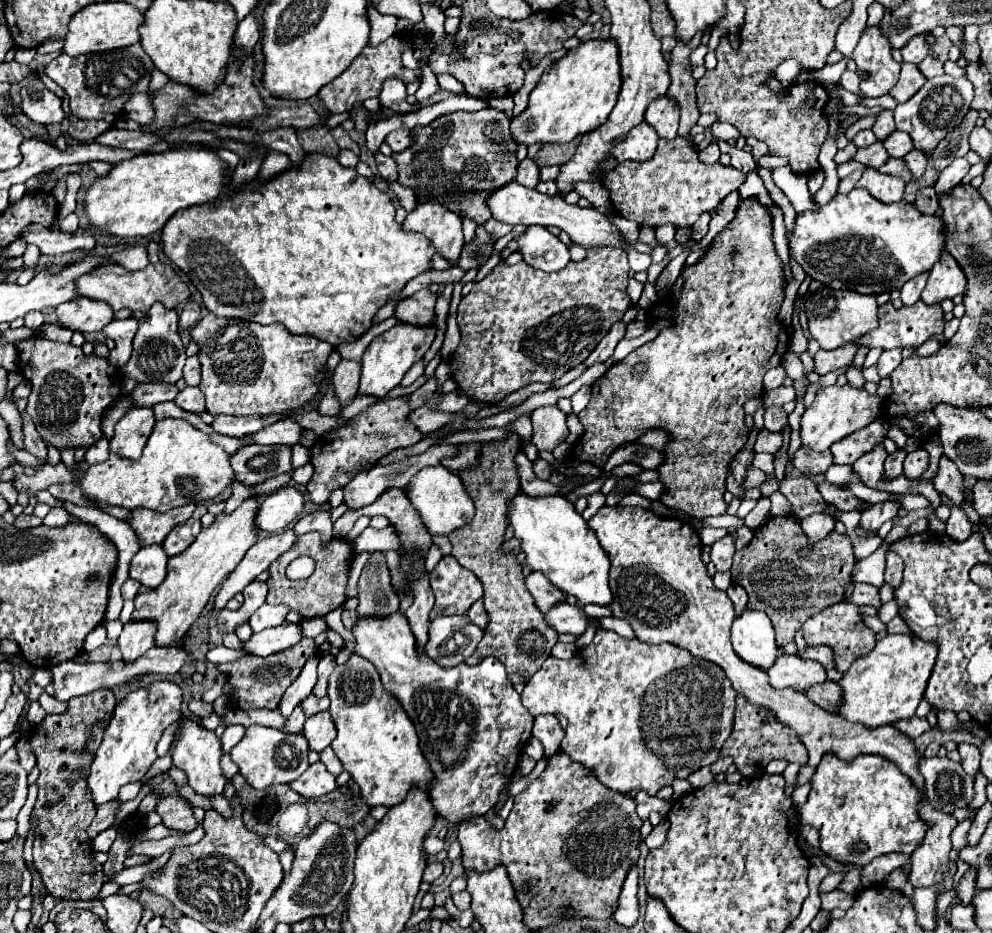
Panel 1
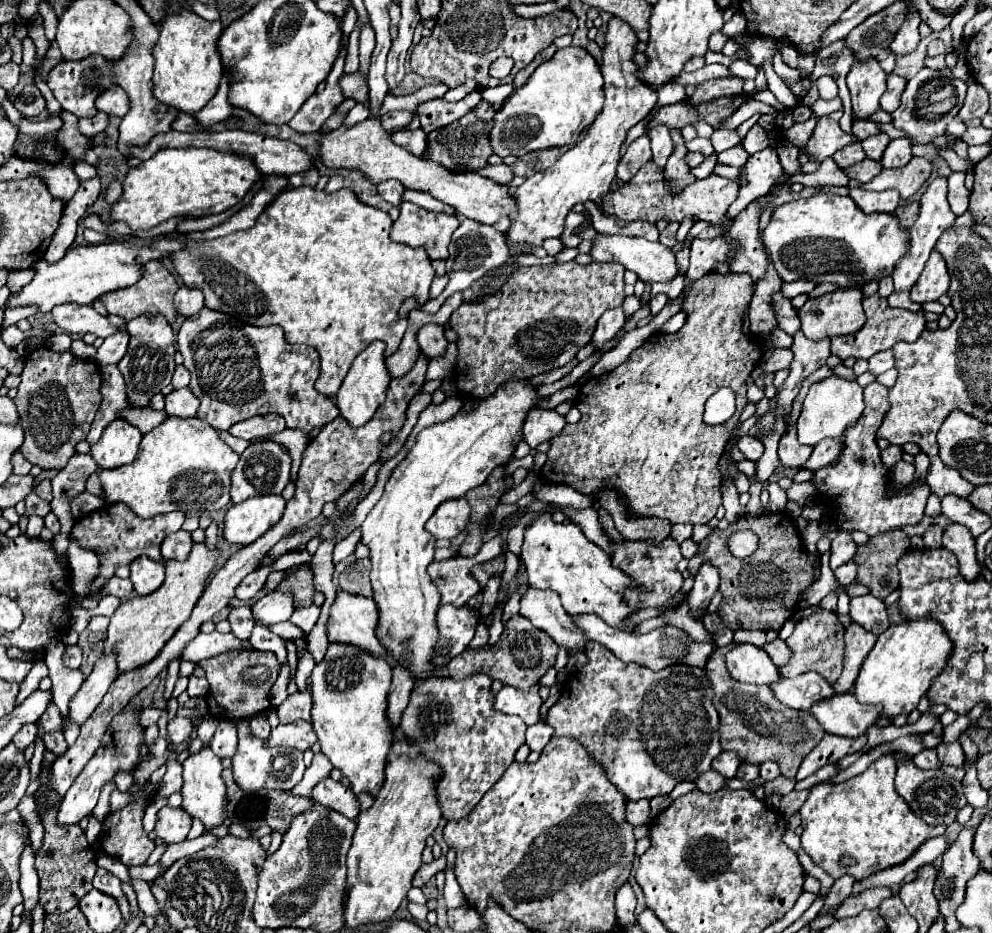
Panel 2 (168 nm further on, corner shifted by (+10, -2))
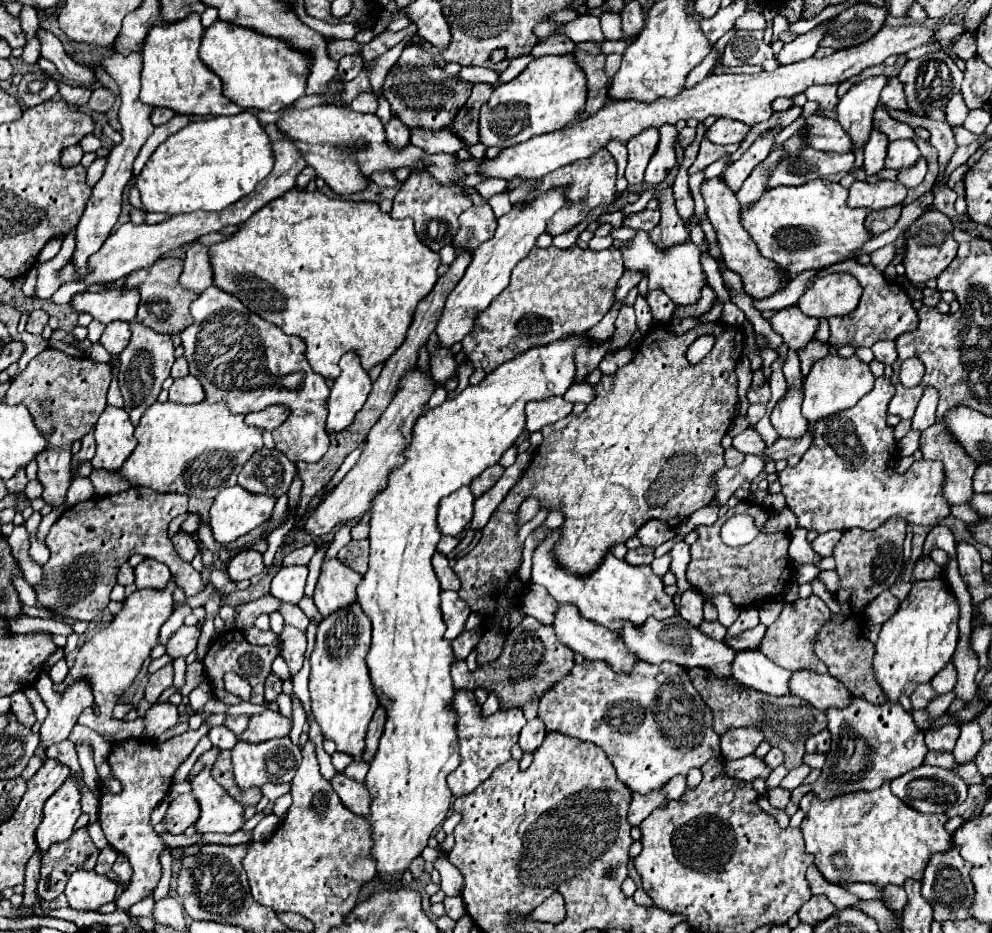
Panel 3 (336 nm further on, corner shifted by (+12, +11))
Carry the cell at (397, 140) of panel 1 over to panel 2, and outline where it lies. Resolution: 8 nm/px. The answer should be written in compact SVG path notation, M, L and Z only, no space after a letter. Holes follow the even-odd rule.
M422 128L418 130L398 130L392 134L394 142L398 142L398 146L406 148L406 150L412 150L412 154L426 154L428 152L428 138L424 134Z

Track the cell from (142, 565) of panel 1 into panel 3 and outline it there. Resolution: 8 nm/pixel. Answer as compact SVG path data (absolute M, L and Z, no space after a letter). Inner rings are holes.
M146 557L138 567L134 567L134 573L136 573L136 587L138 589L144 589L144 587L162 589L172 575L164 563L150 559L150 557Z

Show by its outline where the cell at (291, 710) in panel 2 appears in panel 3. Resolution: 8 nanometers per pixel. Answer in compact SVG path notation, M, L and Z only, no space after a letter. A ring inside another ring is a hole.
M214 713L208 717L208 723L202 723L198 731L186 731L178 737L168 739L162 745L154 745L148 739L126 739L120 743L114 743L114 749L108 757L108 763L112 767L114 777L122 783L122 791L118 795L112 793L102 793L100 795L100 811L98 811L98 821L102 825L104 837L108 839L110 847L116 849L118 853L126 855L134 875L130 887L116 899L118 909L126 911L130 905L154 895L154 889L162 877L162 865L160 865L160 853L166 849L158 837L158 833L150 827L150 813L152 809L164 799L166 791L170 789L172 775L178 769L178 765L194 751L198 741L208 735L210 727L224 725L228 713Z

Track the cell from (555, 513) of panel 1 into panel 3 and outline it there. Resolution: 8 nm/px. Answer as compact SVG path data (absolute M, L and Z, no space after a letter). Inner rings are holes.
M548 529L546 537L538 541L534 549L534 567L532 567L532 583L538 583L548 589L548 593L556 601L574 603L580 609L580 615L586 619L592 619L612 631L620 631L620 621L628 619L634 625L642 625L648 617L656 619L668 619L676 615L672 597L664 593L662 577L652 571L650 565L646 567L634 567L628 565L622 559L616 559L612 553L606 553L604 561L594 573L588 573L588 577L580 577L576 573L568 573L568 569L560 567L554 557L554 547L560 541L558 529Z

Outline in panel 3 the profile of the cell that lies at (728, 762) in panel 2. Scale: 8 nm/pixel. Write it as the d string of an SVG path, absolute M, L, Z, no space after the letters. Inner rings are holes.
M732 729L722 735L722 757L726 761L730 759L742 759L746 755L752 755L754 749L764 741L762 731L758 729Z

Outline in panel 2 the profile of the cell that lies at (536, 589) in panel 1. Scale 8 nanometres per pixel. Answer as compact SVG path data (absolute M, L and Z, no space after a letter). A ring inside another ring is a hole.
M530 588L520 600L520 614L526 616L538 630L546 632L558 646L572 650L586 650L586 636L574 624L572 616L560 604L558 594L552 590L534 590Z

